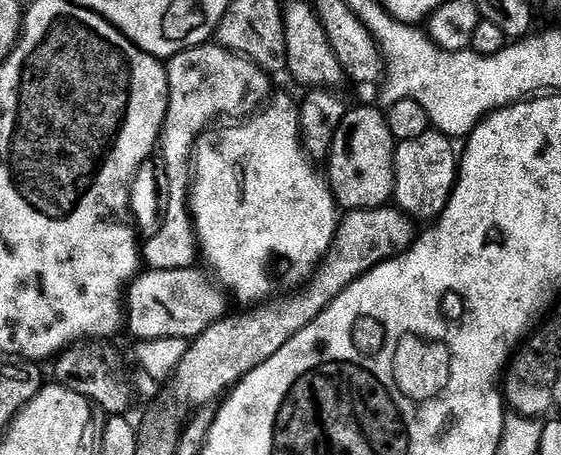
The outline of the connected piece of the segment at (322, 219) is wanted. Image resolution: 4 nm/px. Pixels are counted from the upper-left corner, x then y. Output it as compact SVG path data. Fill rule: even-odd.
M272 93L262 109L240 122L243 122L240 126L231 126L228 130L215 130L212 134L200 133L193 151L193 173L189 187L189 213L195 227L198 253L201 255L202 261L204 258L207 261L208 268L216 274L214 277L217 279L218 285L224 291L230 292L232 290L243 302L263 304L274 299L280 292L291 292L302 287L307 279L314 274L315 267L323 261L323 257L329 252L329 248L335 239L341 210L336 203L334 194L331 193L330 185L325 181L324 175L322 173L315 174L314 168L311 167L313 165L312 159L303 149L303 140L299 132L299 108L296 99L291 99L287 94Z

